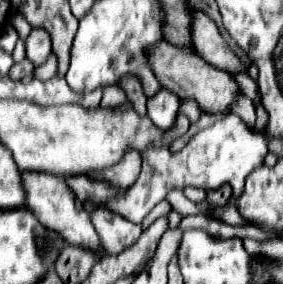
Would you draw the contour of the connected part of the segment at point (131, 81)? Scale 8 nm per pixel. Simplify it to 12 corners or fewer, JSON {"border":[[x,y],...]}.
{"border":[[123,76],[127,98],[137,114],[145,114],[147,96],[137,76]]}

